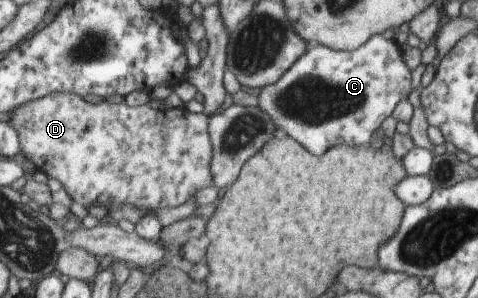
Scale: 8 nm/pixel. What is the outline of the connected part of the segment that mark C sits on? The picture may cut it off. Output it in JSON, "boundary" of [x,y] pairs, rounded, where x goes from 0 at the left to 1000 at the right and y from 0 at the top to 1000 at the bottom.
{"boundary":[[[797,114],[772,124],[759,151],[738,171],[701,171],[699,164],[680,158],[680,151],[651,148],[644,151],[638,178],[575,279],[554,285],[554,292],[546,295],[540,319],[540,356],[550,379],[559,379],[567,393],[567,406],[575,413],[577,430],[592,433],[596,446],[603,446],[605,460],[617,463],[617,473],[626,473],[642,507],[651,507],[651,513],[659,513],[667,527],[684,500],[692,500],[701,487],[770,487],[787,480],[789,456],[795,450],[797,413],[822,379],[826,359],[831,359],[841,332],[856,326],[862,272],[860,242],[847,201],[843,201],[839,154],[824,131],[805,131]]]}

